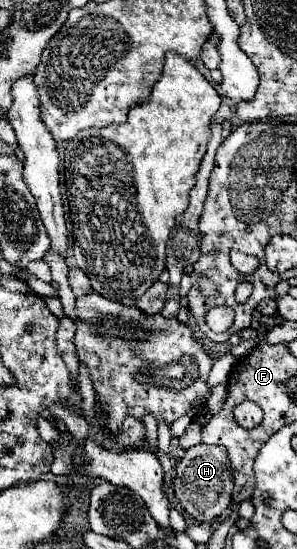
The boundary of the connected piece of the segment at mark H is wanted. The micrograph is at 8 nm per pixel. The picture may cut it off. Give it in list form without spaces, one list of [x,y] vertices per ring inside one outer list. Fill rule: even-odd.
[[[197,444],[185,452],[181,462],[177,462],[175,472],[177,474],[173,480],[173,488],[181,510],[199,524],[209,524],[221,518],[221,512],[229,506],[233,492],[233,474],[229,470],[229,458],[225,454],[225,448]]]

